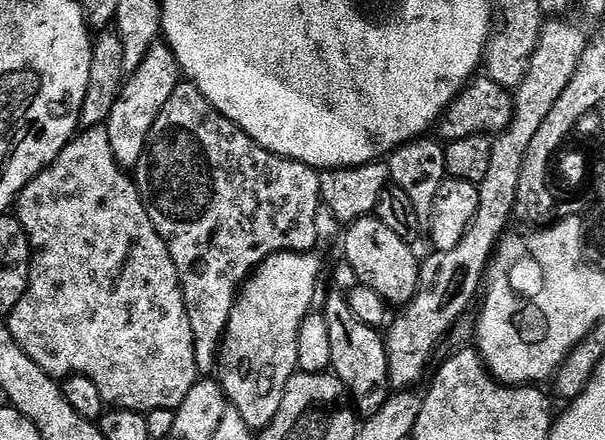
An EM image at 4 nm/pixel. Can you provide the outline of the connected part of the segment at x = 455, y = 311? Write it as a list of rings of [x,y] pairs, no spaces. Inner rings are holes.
[[[547,20],[542,23],[542,30],[535,51],[528,59],[523,79],[513,94],[515,111],[511,117],[511,122],[507,129],[492,141],[489,172],[485,172],[485,180],[481,180],[477,184],[479,187],[479,203],[477,204],[477,216],[473,216],[473,224],[469,224],[469,228],[465,232],[465,236],[461,236],[461,244],[457,244],[457,248],[435,250],[427,259],[425,257],[422,259],[419,267],[417,292],[411,303],[396,313],[399,314],[396,318],[394,315],[393,321],[386,331],[387,381],[392,391],[410,391],[422,380],[423,373],[426,372],[427,365],[430,364],[431,357],[434,356],[435,349],[439,346],[439,341],[450,332],[451,325],[470,308],[471,301],[474,298],[476,301],[477,295],[484,285],[490,260],[495,254],[495,247],[498,246],[499,239],[508,233],[510,226],[507,225],[513,222],[515,218],[517,184],[521,184],[521,164],[525,164],[525,151],[529,148],[529,143],[532,142],[534,134],[537,133],[537,128],[541,128],[545,116],[549,116],[553,104],[557,104],[561,92],[565,92],[565,88],[569,88],[573,74],[581,62],[582,54],[589,45],[588,35],[583,35],[581,27],[563,21],[567,20]]]

